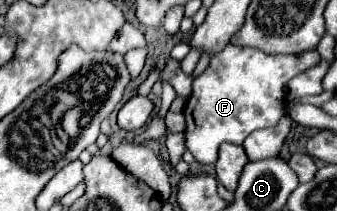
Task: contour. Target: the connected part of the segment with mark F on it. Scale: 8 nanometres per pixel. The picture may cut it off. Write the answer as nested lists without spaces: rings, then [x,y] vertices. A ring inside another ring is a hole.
[[[229,44],[223,52],[215,54],[209,62],[209,66],[205,68],[205,72],[201,76],[197,76],[193,80],[193,92],[185,104],[185,118],[187,118],[187,130],[185,130],[185,146],[187,150],[195,156],[195,160],[199,164],[215,164],[217,160],[217,150],[219,144],[223,140],[231,140],[233,144],[241,144],[253,130],[259,128],[269,128],[275,126],[283,116],[285,116],[285,86],[291,78],[295,78],[295,74],[301,74],[303,70],[309,70],[311,66],[315,66],[315,62],[319,62],[319,52],[315,50],[305,50],[299,54],[289,54],[289,56],[281,56],[281,54],[265,54],[253,48],[241,48],[241,46],[233,46]]]

